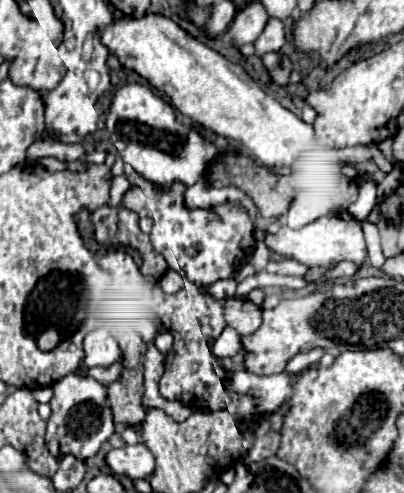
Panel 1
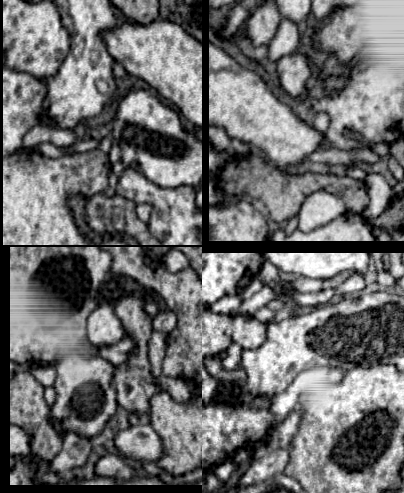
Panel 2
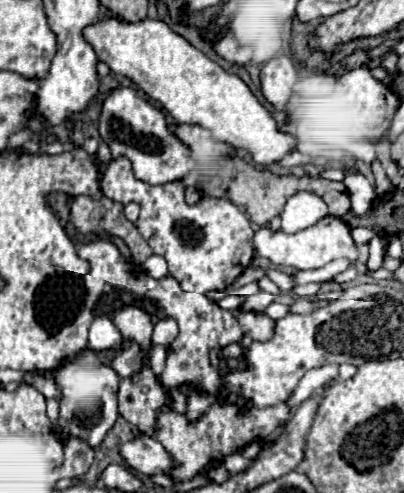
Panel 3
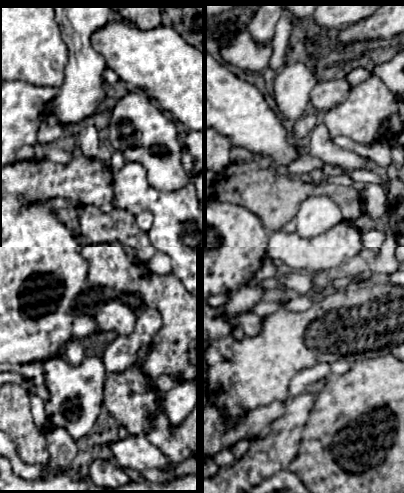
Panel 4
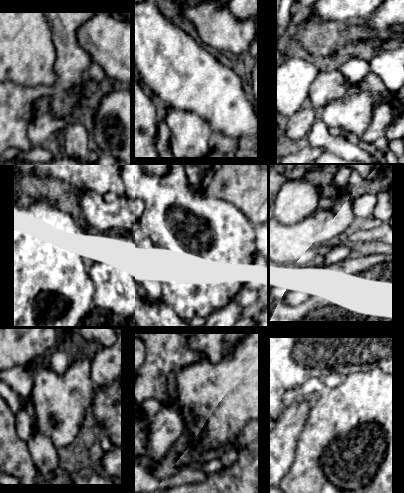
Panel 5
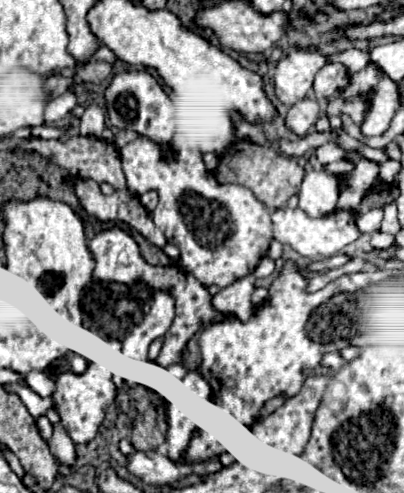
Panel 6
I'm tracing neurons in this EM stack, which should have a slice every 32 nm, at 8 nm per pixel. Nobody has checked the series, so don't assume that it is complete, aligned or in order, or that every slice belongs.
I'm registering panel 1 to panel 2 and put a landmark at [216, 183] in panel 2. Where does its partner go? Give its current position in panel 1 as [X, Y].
[203, 178]

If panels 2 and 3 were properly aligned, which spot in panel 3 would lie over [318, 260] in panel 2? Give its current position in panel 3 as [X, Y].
[308, 252]

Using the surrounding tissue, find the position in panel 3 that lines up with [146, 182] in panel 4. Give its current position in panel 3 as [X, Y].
[134, 172]

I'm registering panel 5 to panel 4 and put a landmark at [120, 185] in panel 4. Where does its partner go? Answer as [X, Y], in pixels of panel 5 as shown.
[126, 174]

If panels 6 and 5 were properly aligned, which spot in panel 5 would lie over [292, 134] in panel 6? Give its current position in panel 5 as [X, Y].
[287, 146]

